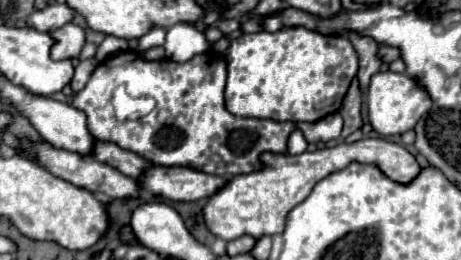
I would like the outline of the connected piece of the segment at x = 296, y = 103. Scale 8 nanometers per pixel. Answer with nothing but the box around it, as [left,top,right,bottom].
[226,26,358,122]

